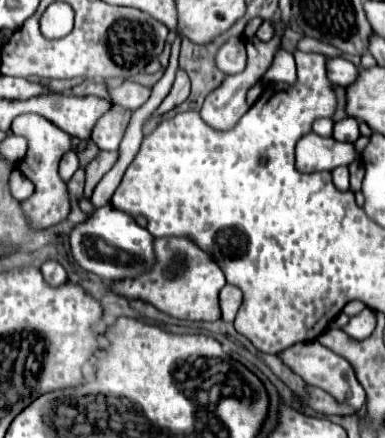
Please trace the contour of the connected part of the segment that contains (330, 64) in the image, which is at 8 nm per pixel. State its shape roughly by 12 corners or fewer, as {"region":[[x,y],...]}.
{"region":[[345,58],[327,60],[329,80],[345,88],[359,68]]}

